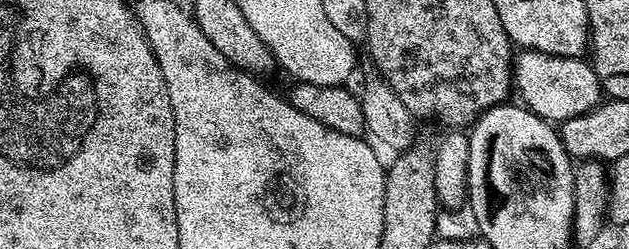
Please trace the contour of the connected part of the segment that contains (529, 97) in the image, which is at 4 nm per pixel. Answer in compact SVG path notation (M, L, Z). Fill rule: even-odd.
M522 49L514 55L513 81L520 101L537 116L555 124L590 112L603 98L601 82L590 61L576 56Z

